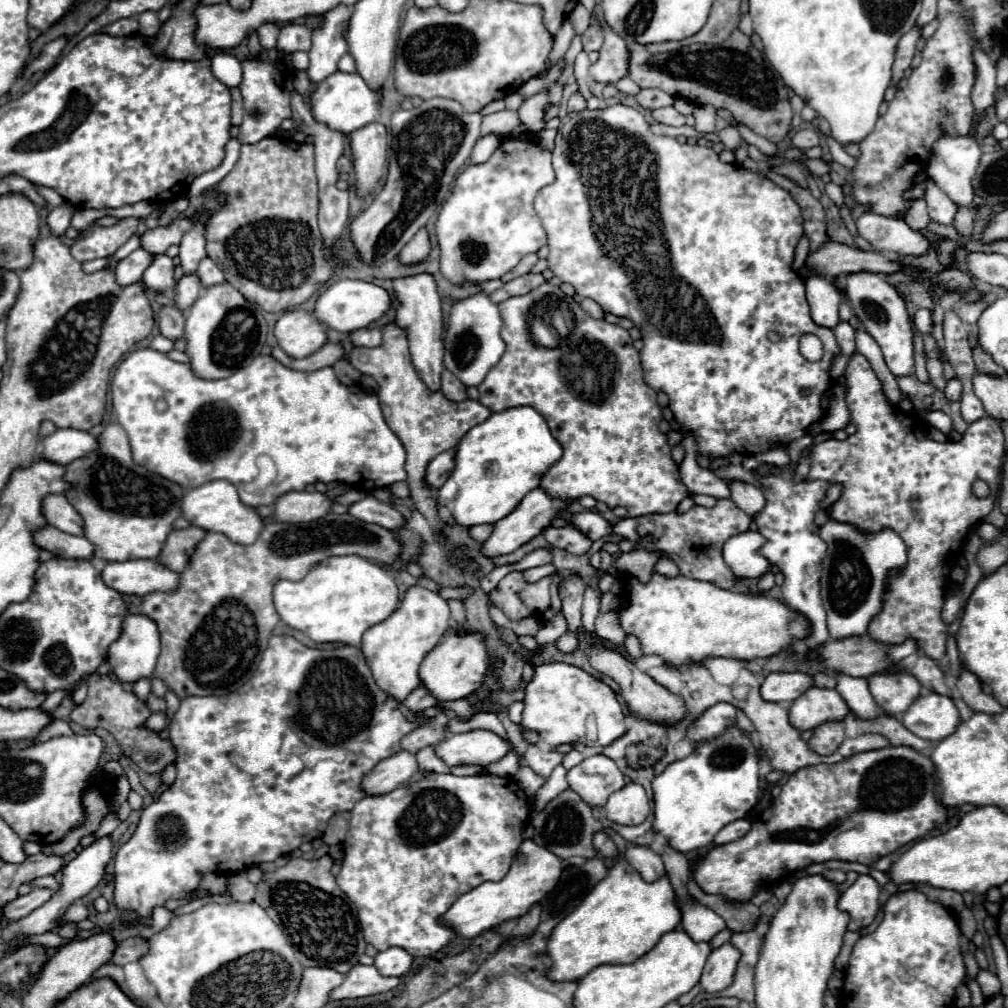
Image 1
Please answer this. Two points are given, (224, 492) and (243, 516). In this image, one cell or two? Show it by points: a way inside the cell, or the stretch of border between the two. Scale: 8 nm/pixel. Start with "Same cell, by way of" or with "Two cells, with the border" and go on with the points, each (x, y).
Same cell, by way of (232, 504)

